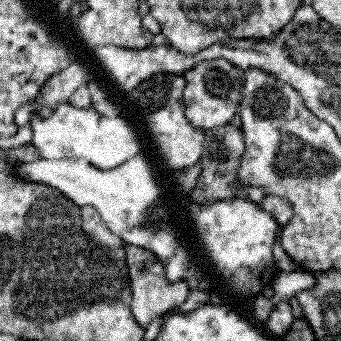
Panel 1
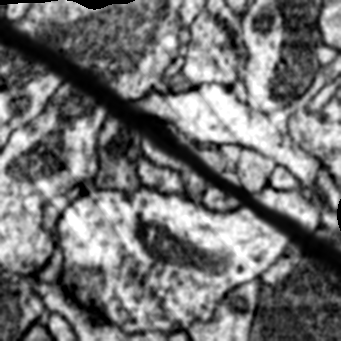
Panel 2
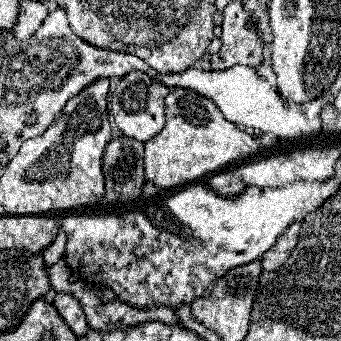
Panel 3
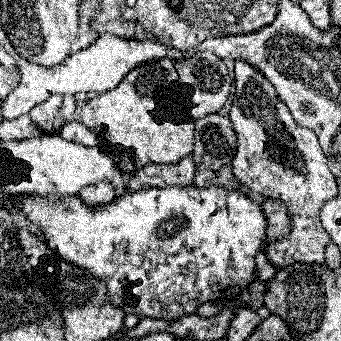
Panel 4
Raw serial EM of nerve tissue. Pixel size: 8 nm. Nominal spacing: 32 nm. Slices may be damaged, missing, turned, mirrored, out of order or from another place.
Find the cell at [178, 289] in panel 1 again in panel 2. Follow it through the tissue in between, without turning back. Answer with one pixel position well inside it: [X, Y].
[228, 334]

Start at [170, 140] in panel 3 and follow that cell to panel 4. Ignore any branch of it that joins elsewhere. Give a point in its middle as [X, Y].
[138, 123]

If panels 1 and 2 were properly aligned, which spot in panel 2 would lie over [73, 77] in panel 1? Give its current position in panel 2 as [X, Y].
[292, 157]

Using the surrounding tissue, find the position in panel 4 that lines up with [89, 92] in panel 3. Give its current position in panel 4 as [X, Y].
[253, 78]

